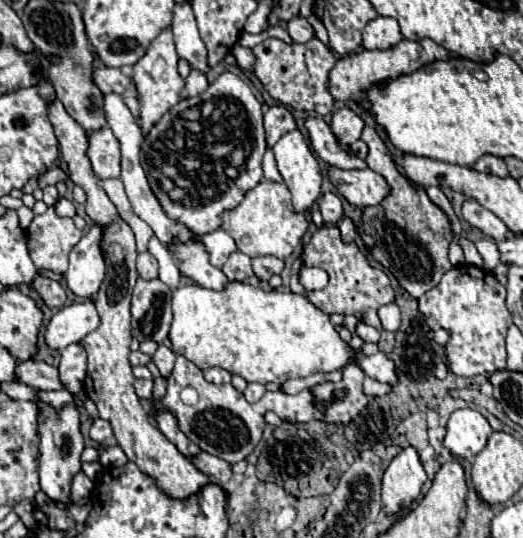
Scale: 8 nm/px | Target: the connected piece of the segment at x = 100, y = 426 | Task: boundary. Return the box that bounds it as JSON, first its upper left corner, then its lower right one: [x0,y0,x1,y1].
[91,419,115,443]

